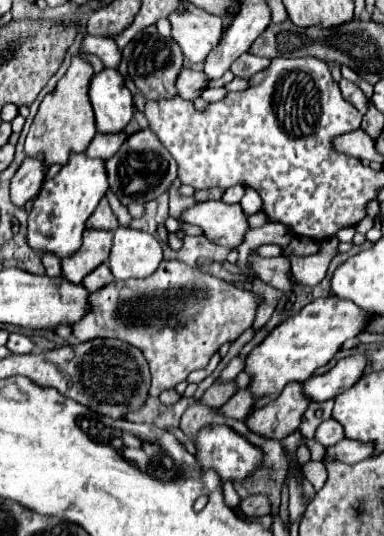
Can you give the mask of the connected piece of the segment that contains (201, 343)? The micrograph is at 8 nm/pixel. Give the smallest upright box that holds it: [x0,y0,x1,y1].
[73,260,259,396]

